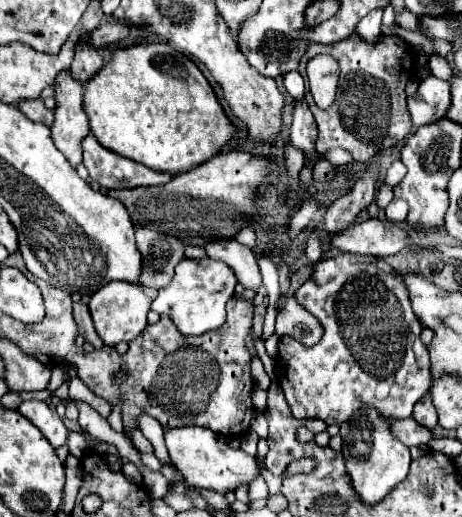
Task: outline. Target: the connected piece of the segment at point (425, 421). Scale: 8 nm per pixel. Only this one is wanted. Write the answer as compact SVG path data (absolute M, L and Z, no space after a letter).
M424 395L416 405L414 405L414 415L412 415L420 425L428 427L428 429L434 429L438 425L438 419L436 419L436 411L430 403L430 395Z

